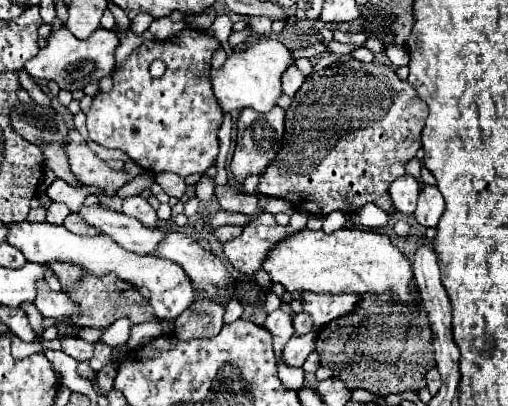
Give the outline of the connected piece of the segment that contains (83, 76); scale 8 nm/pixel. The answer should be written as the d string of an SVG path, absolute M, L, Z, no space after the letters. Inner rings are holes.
M60 27L46 37L46 47L40 49L40 53L34 59L26 61L24 69L34 79L56 81L60 85L60 89L66 89L66 91L84 89L90 81L100 81L102 77L106 77L114 71L116 45L118 45L118 37L114 31L96 29L88 39L80 41L66 27Z

